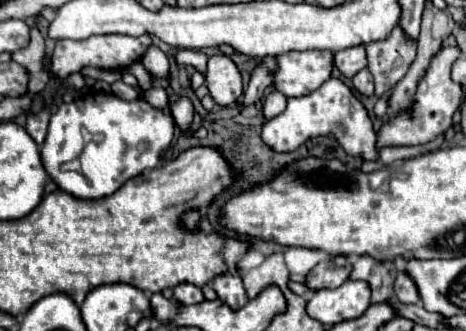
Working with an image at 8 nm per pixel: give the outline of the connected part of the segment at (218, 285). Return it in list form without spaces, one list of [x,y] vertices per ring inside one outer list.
[[[220,274],[216,276],[210,286],[216,290],[218,298],[222,302],[226,302],[230,308],[238,310],[242,308],[246,302],[248,302],[248,296],[246,296],[246,290],[242,286],[242,278],[238,274]]]

